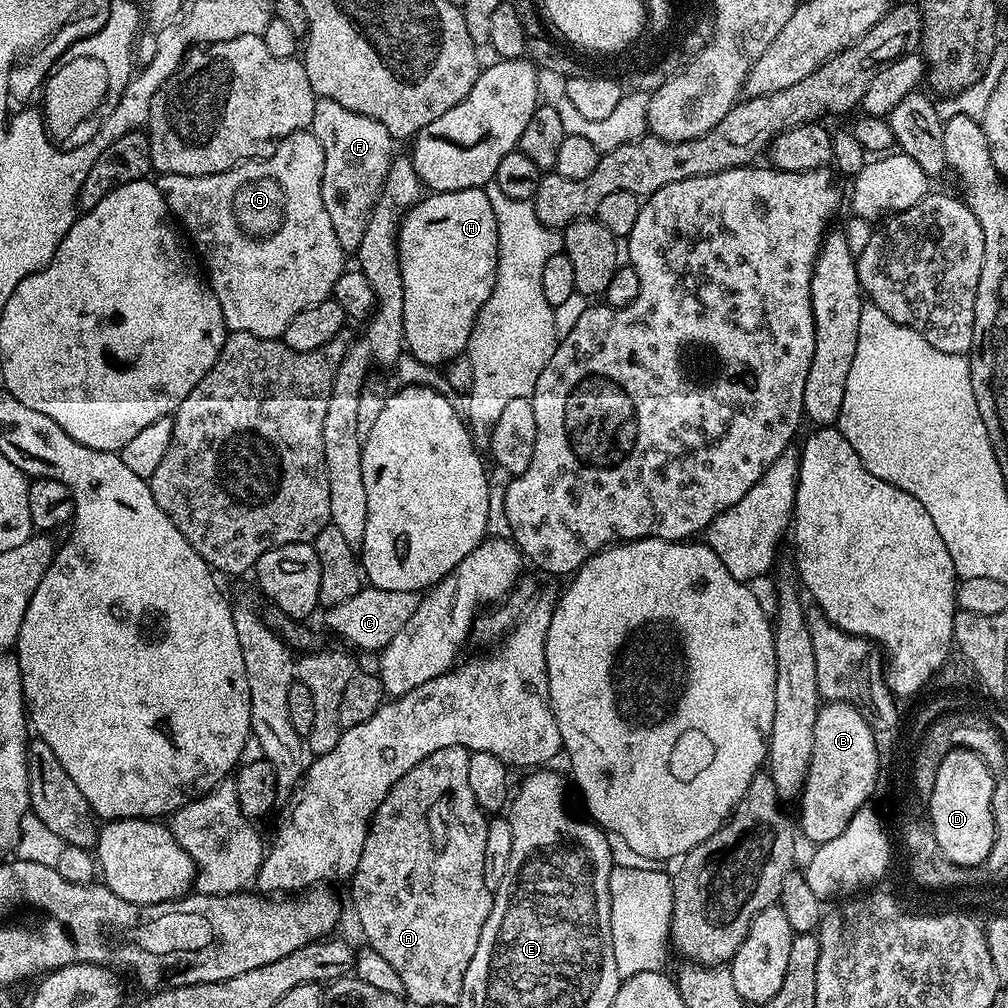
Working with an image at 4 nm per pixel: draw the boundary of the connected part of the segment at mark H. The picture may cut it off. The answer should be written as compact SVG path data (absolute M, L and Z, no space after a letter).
M483 188L425 195L404 213L396 234L396 249L402 270L407 351L423 364L447 365L467 349L474 322L494 290L498 262L498 222L494 222L494 206L490 206L490 198L486 198Z

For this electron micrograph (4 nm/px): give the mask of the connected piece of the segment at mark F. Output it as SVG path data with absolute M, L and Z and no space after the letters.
M317 99L314 106L310 131L314 138L318 138L324 155L320 193L322 203L326 205L326 214L330 214L338 246L342 246L345 253L355 253L362 246L366 222L370 222L370 214L384 189L384 179L388 177L388 168L392 165L392 135L382 122L366 118L366 114L354 114L354 110L346 110L346 106L338 106L338 102L333 100L321 99Z

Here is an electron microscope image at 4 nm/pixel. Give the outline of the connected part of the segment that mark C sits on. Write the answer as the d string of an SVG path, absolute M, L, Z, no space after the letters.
M371 586L361 587L354 598L342 602L338 606L323 609L324 624L330 631L341 636L358 648L365 648L373 654L379 653L410 622L414 610L418 610L422 596L420 592L403 592L402 590L378 590Z

